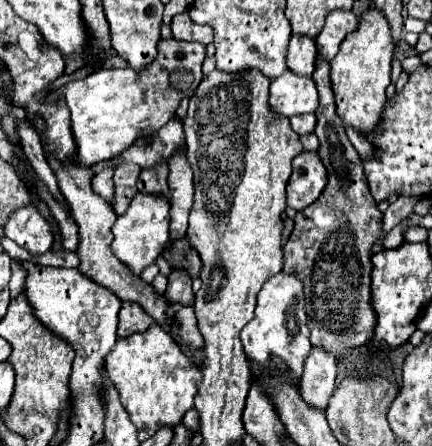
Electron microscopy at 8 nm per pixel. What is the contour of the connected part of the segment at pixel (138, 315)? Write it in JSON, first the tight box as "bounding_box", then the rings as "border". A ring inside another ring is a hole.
{"bounding_box":[119,302,155,336],"border":[[[123,302],[121,310],[119,310],[119,336],[131,336],[135,332],[143,332],[149,326],[153,326],[155,320],[151,320],[151,316],[135,302]]]}

